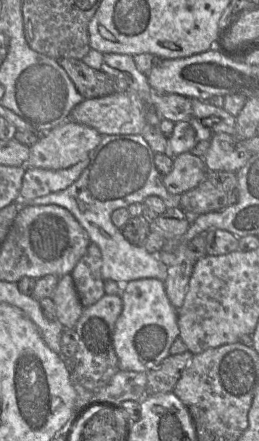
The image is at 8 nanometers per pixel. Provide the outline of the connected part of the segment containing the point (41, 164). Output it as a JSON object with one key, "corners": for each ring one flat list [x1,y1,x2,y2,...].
{"corners":[[66,121,40,135,38,142,30,147,29,158,23,167,66,169,89,157,102,137,94,128]]}

